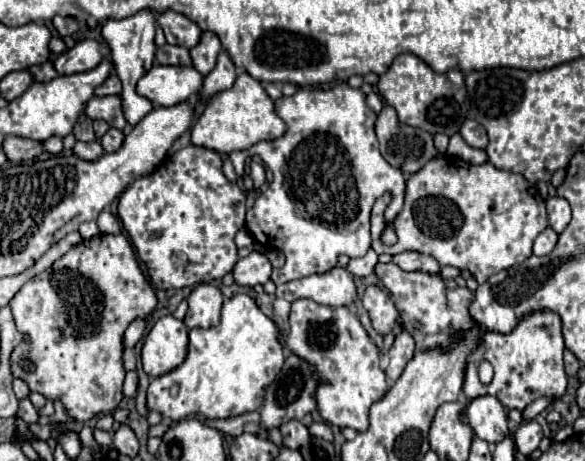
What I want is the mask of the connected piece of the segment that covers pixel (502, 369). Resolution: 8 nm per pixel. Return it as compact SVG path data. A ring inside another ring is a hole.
M537 312L521 318L519 326L511 334L495 334L489 332L483 336L479 348L469 356L469 366L465 370L465 384L463 384L463 396L467 400L479 398L479 396L495 396L507 410L517 408L523 410L539 396L551 396L561 398L561 394L567 388L567 374L563 368L563 336L561 336L561 320L557 314L549 312ZM487 360L493 364L495 376L491 384L481 384L477 376L479 364Z

